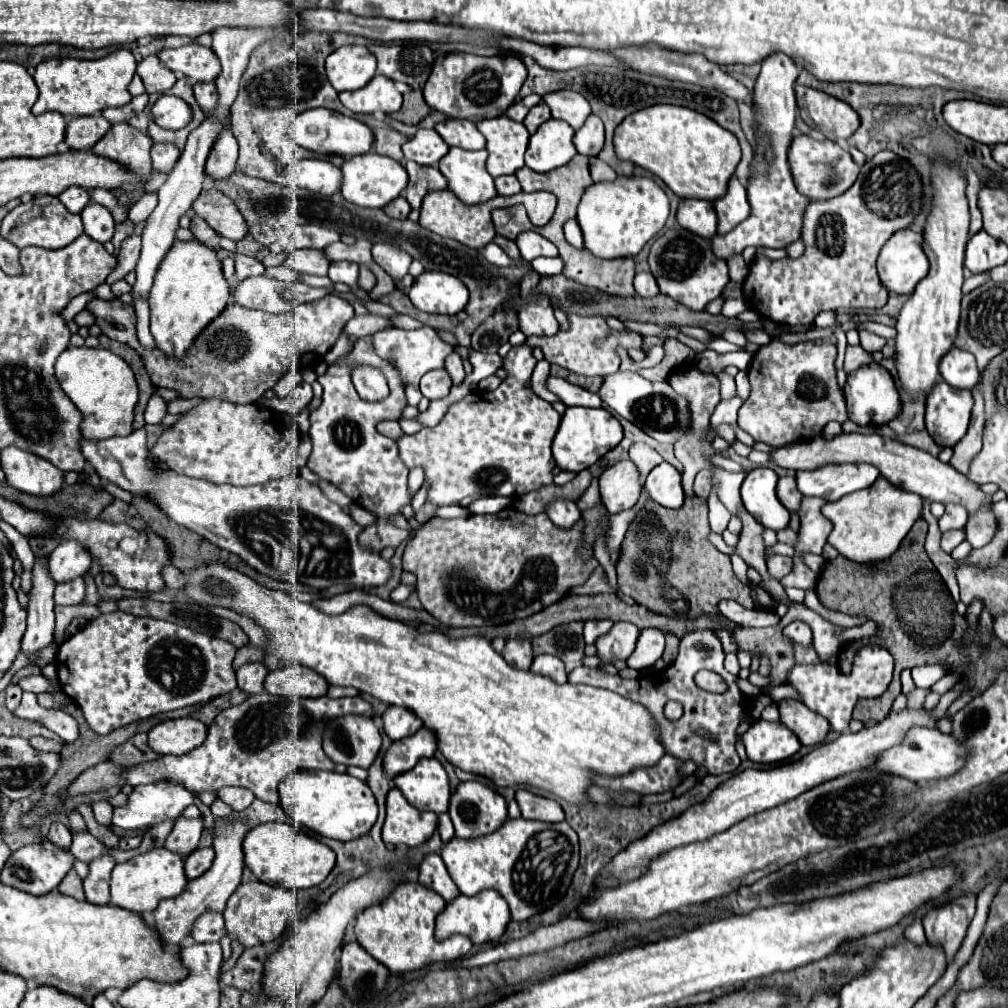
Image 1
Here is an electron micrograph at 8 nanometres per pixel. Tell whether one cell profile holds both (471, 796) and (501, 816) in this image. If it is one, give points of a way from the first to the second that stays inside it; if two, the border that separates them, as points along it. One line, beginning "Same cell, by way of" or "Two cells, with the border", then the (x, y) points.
Same cell, by way of (476, 790), (491, 803)

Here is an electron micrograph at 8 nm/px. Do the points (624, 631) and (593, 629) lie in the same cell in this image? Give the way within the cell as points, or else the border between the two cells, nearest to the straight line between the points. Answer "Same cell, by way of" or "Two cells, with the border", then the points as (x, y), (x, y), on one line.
Two cells, with the border (595, 644), (595, 642), (598, 641), (598, 639), (602, 637), (603, 634), (609, 632), (609, 630), (613, 627), (614, 623)

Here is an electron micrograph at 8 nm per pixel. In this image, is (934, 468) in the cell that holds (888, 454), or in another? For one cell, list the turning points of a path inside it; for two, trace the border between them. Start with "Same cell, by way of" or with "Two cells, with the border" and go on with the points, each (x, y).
Same cell, by way of (888, 456)

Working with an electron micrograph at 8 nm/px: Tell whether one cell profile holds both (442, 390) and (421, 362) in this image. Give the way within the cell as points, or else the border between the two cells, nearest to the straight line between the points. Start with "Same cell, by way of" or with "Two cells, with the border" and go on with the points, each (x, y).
Two cells, with the border (424, 397), (419, 386), (421, 378), (431, 370), (444, 368)

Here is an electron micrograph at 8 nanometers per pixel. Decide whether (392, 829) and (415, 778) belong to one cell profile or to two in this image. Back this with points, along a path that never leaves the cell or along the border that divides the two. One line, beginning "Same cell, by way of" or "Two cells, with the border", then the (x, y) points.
Two cells, with the border (396, 787), (403, 793), (403, 796), (413, 806), (415, 806), (417, 810), (431, 811), (432, 813), (438, 815)

